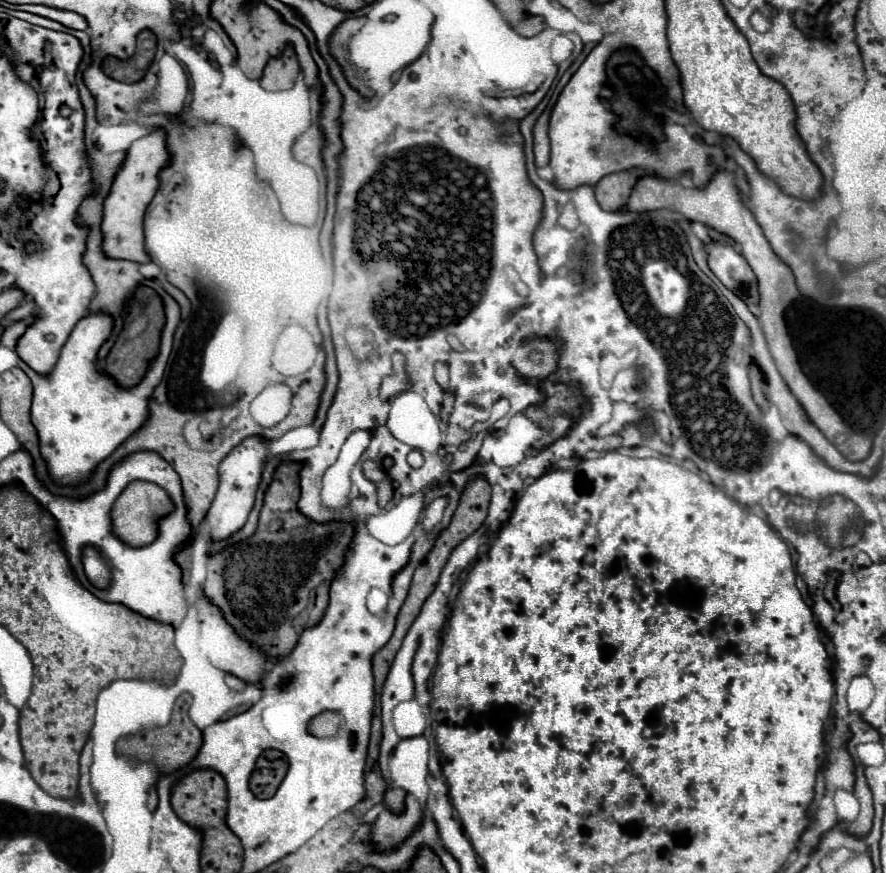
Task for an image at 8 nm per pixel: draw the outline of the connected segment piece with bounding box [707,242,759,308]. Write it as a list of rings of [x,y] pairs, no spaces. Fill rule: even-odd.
[[[721,242],[707,244],[707,252],[709,252],[709,268],[715,272],[715,276],[729,290],[739,294],[749,308],[755,308],[759,302],[757,280],[745,258],[731,246],[725,246]]]

